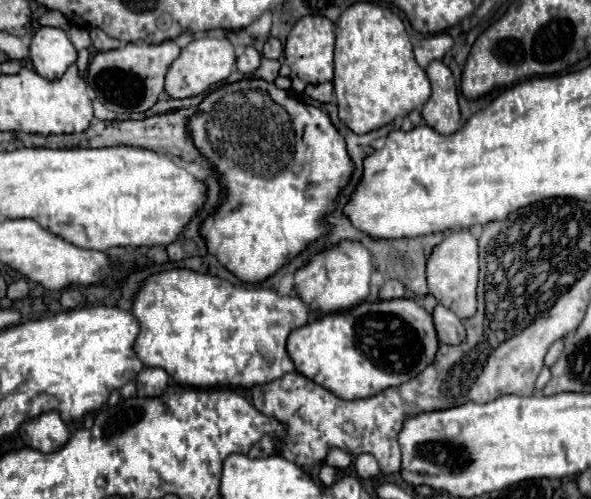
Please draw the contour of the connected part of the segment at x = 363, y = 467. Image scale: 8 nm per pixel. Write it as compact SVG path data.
M360 454L356 456L356 472L362 476L362 478L376 478L380 476L380 468L378 468L378 462L372 454Z

